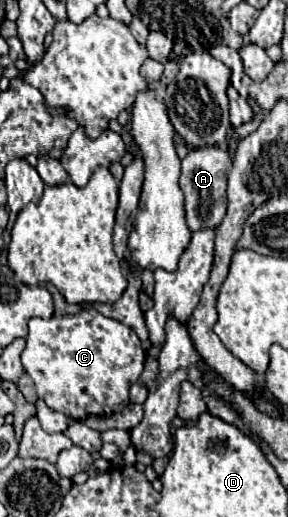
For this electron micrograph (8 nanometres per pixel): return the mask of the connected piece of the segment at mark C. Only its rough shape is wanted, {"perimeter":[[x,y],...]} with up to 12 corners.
{"perimeter":[[86,307],[30,319],[22,365],[84,421],[130,403],[146,357]]}

